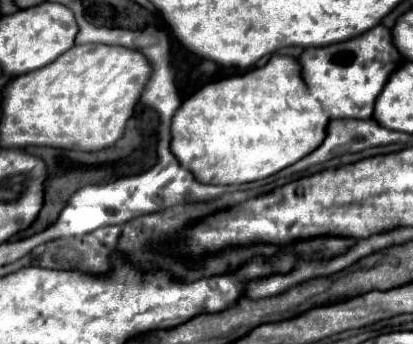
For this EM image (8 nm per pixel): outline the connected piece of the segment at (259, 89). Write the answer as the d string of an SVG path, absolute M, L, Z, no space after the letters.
M274 55L264 67L208 83L184 99L172 119L170 151L196 181L212 185L258 181L300 161L322 143L328 117L304 85L298 57Z

